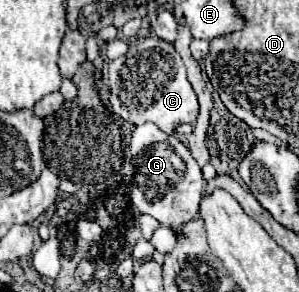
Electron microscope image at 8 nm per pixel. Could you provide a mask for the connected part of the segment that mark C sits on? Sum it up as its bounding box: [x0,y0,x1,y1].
[108,35,198,135]

